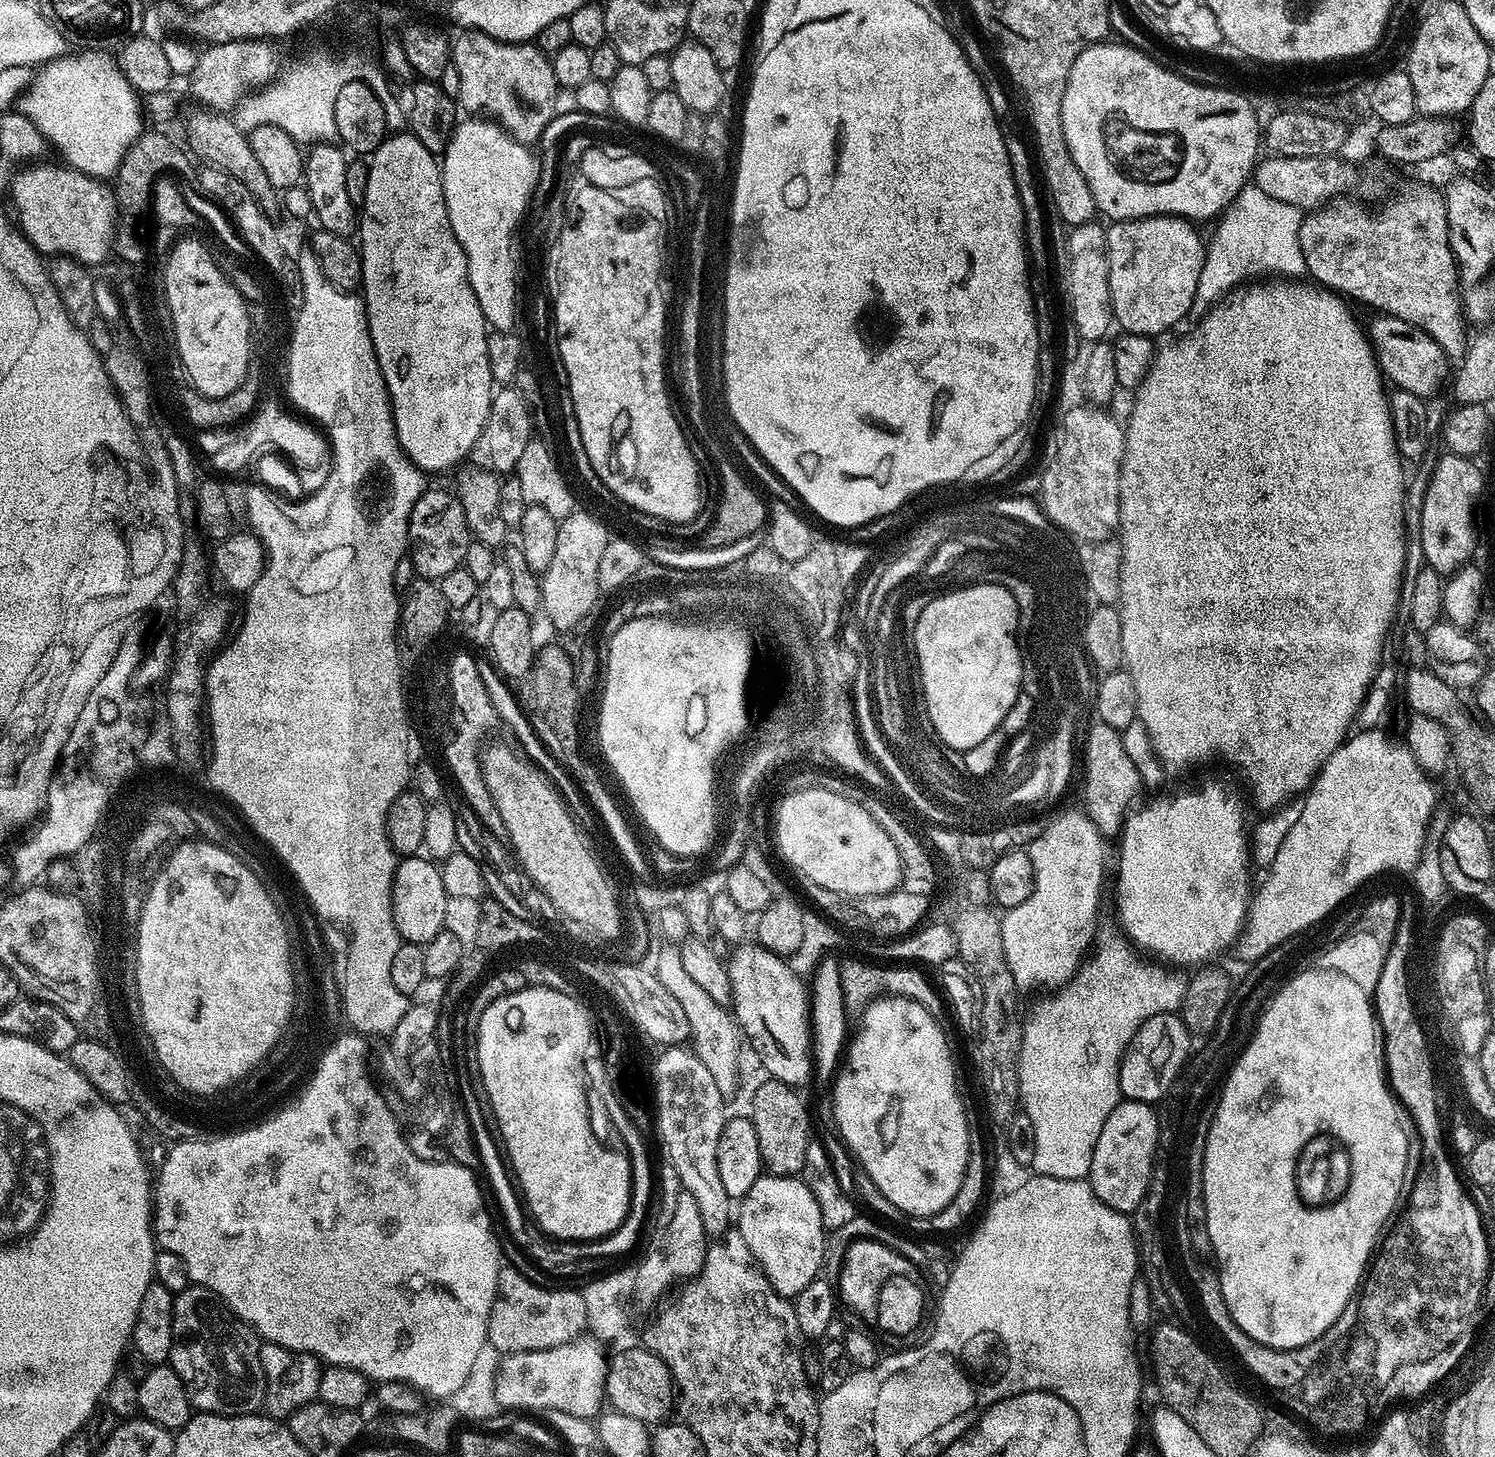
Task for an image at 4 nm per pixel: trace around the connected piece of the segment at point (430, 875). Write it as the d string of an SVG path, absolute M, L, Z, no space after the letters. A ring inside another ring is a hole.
M408 854L397 863L392 879L392 917L401 941L421 946L430 943L446 927L448 904L450 897L443 886L441 869L431 859Z

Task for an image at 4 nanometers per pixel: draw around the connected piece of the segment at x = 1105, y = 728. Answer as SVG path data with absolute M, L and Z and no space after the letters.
M1102 724L1095 728L1091 743L1084 748L1082 754L1082 760L1084 756L1084 800L1088 803L1086 813L1104 838L1110 838L1112 835L1115 837L1121 831L1126 813L1133 807L1132 799L1142 792L1138 770L1126 754L1122 735L1113 736L1115 730L1109 724Z

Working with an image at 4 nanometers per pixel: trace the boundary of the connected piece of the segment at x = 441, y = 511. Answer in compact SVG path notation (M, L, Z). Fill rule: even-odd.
M429 487L414 502L414 510L408 519L408 552L417 577L439 582L450 570L461 567L466 550L473 537L468 529L466 513L455 491Z

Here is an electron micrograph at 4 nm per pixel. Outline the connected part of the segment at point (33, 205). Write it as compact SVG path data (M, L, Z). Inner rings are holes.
M44 162L21 167L11 177L12 200L20 211L20 231L34 246L39 247L45 257L72 256L79 261L86 259L91 266L98 265L115 224L112 221L112 199L105 191L103 179L88 176L60 162L40 163Z

